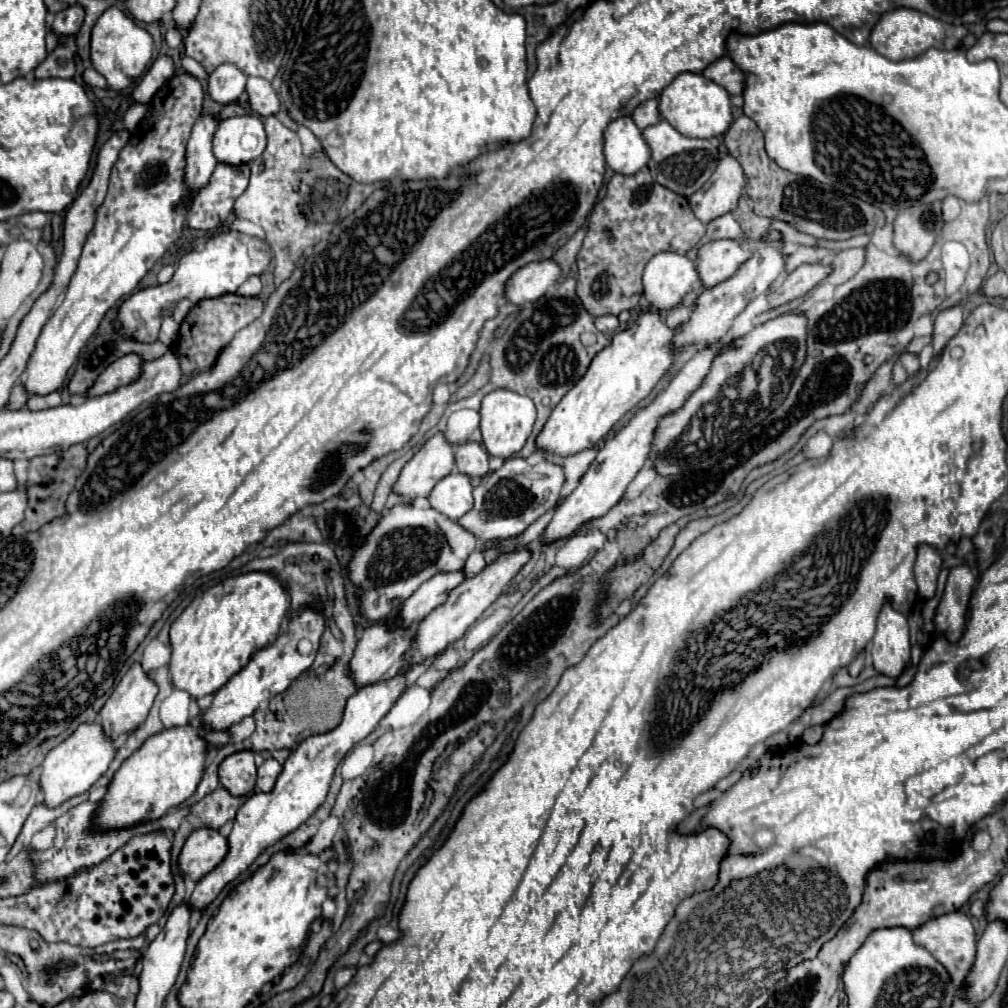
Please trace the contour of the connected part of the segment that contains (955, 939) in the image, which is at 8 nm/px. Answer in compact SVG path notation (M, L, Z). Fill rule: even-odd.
M952 912L952 914L944 914L940 918L934 918L932 922L926 922L924 926L916 928L912 932L912 938L918 946L926 948L948 970L956 988L960 988L960 990L966 988L966 976L970 974L974 958L976 958L976 934L974 934L972 922L968 920L966 914Z

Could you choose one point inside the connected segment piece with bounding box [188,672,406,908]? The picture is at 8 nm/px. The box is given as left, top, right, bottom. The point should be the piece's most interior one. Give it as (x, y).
(302, 786)

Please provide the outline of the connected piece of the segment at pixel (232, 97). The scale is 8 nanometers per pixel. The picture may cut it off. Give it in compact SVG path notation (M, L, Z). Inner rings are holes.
M222 64L208 76L208 94L218 104L236 102L244 94L246 78L236 66Z

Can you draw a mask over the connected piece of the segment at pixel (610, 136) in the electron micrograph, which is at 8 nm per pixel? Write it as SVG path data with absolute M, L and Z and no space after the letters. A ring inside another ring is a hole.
M628 116L614 118L604 130L606 164L618 174L636 174L650 160L650 148L642 132Z

